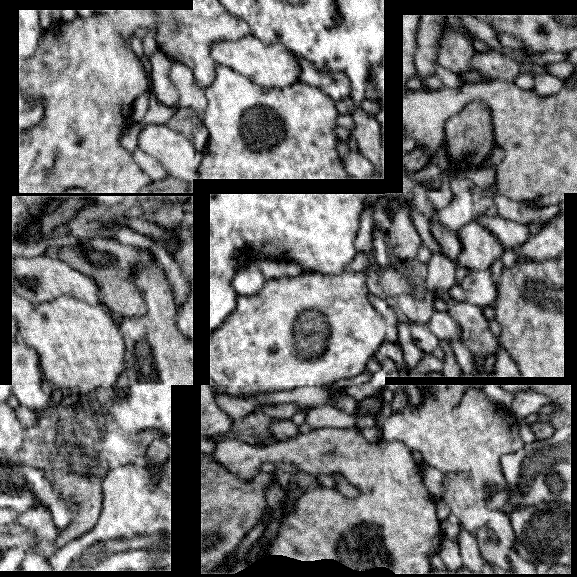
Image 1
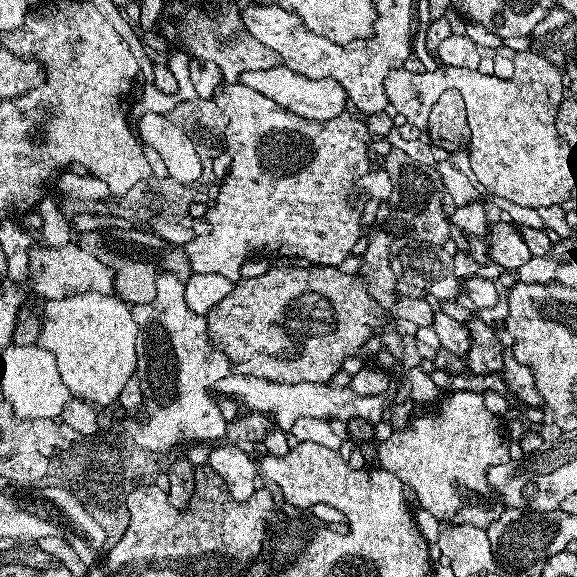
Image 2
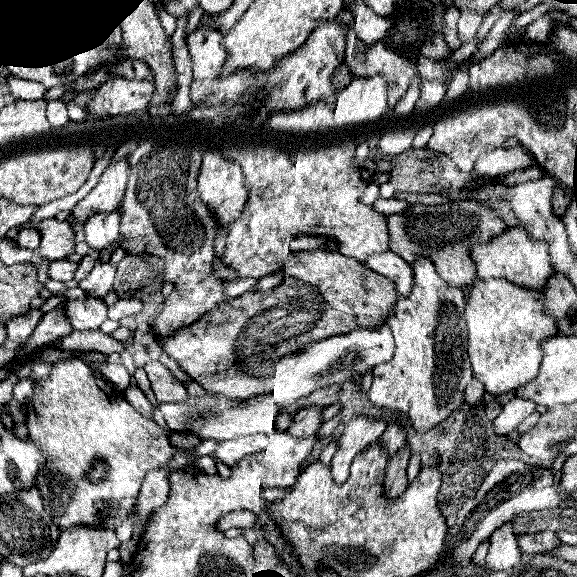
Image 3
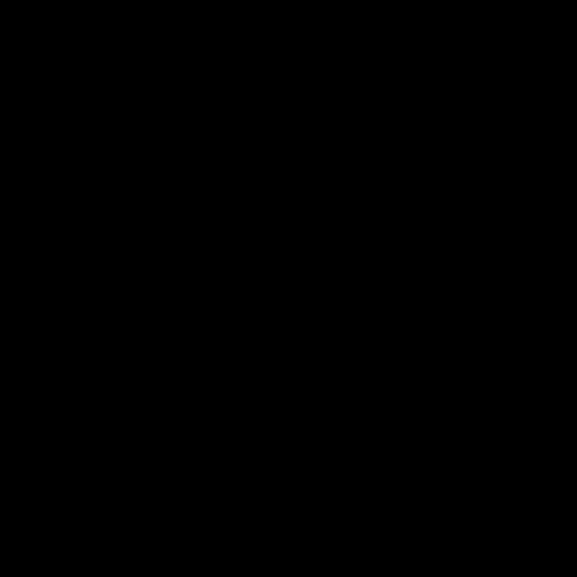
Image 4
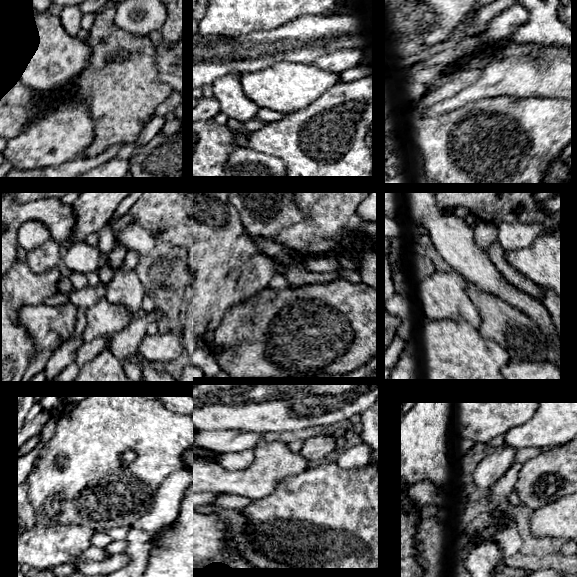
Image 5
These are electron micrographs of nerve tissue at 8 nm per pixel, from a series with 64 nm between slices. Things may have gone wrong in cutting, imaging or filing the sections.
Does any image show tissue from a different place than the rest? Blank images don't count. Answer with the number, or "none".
none

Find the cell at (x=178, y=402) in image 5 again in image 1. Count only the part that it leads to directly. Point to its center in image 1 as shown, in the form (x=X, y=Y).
(x=399, y=401)

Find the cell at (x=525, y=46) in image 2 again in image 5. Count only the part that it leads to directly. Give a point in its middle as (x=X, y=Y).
(x=40, y=0)

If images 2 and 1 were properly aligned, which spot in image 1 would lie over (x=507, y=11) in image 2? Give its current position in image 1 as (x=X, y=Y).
(x=556, y=25)

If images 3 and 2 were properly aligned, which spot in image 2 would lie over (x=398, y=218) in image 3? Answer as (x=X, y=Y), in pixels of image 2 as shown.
(x=183, y=246)

